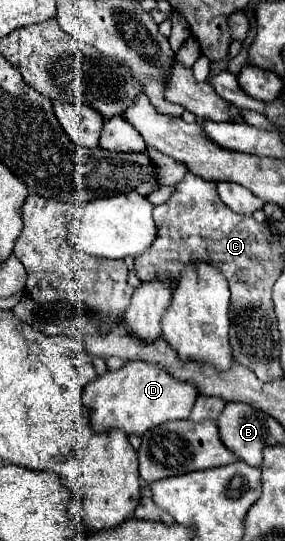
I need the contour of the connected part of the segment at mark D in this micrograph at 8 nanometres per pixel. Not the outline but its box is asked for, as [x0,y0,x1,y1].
[84,361,198,435]

